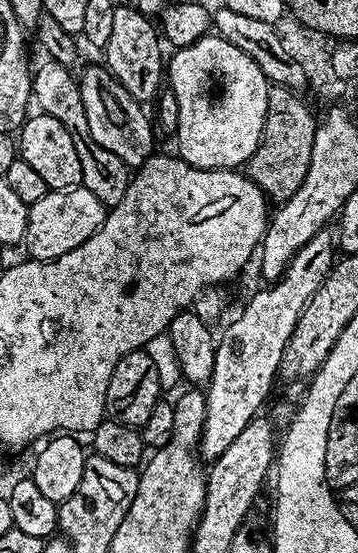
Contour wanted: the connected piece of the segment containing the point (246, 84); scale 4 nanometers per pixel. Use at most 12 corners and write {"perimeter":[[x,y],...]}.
{"perimeter":[[214,32],[175,49],[177,157],[256,152],[271,83]]}

